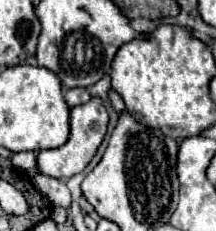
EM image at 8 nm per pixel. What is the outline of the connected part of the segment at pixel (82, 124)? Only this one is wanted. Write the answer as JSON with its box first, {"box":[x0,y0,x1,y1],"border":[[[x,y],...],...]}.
{"box":[36,97,108,179],"border":[[[98,97],[90,99],[84,105],[72,107],[70,109],[70,137],[68,137],[68,141],[62,147],[38,151],[38,155],[36,155],[38,173],[48,175],[48,177],[56,177],[56,179],[68,179],[76,173],[82,173],[84,167],[96,155],[96,151],[98,151],[98,147],[106,135],[106,127],[108,127],[108,113],[106,113],[106,109]]]}

